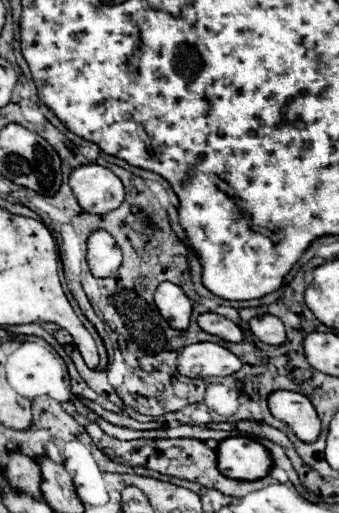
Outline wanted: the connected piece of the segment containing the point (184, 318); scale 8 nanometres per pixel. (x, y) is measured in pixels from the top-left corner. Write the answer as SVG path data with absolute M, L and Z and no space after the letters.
M161 282L155 292L155 306L175 330L187 330L191 318L191 300L173 282Z

